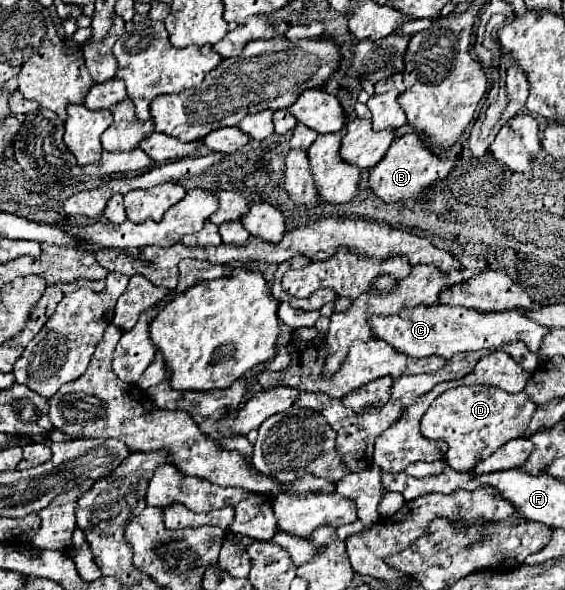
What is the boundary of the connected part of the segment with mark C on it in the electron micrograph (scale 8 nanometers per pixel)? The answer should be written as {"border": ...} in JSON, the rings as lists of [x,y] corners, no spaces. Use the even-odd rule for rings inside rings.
{"border":[[[413,306],[403,308],[399,314],[391,316],[371,316],[369,318],[371,332],[377,340],[385,340],[397,352],[407,356],[425,358],[425,356],[443,356],[451,358],[455,352],[481,350],[481,348],[497,348],[507,340],[523,340],[531,352],[539,354],[539,346],[547,328],[527,320],[527,316],[519,310],[513,312],[475,312],[471,308],[461,306]]]}

